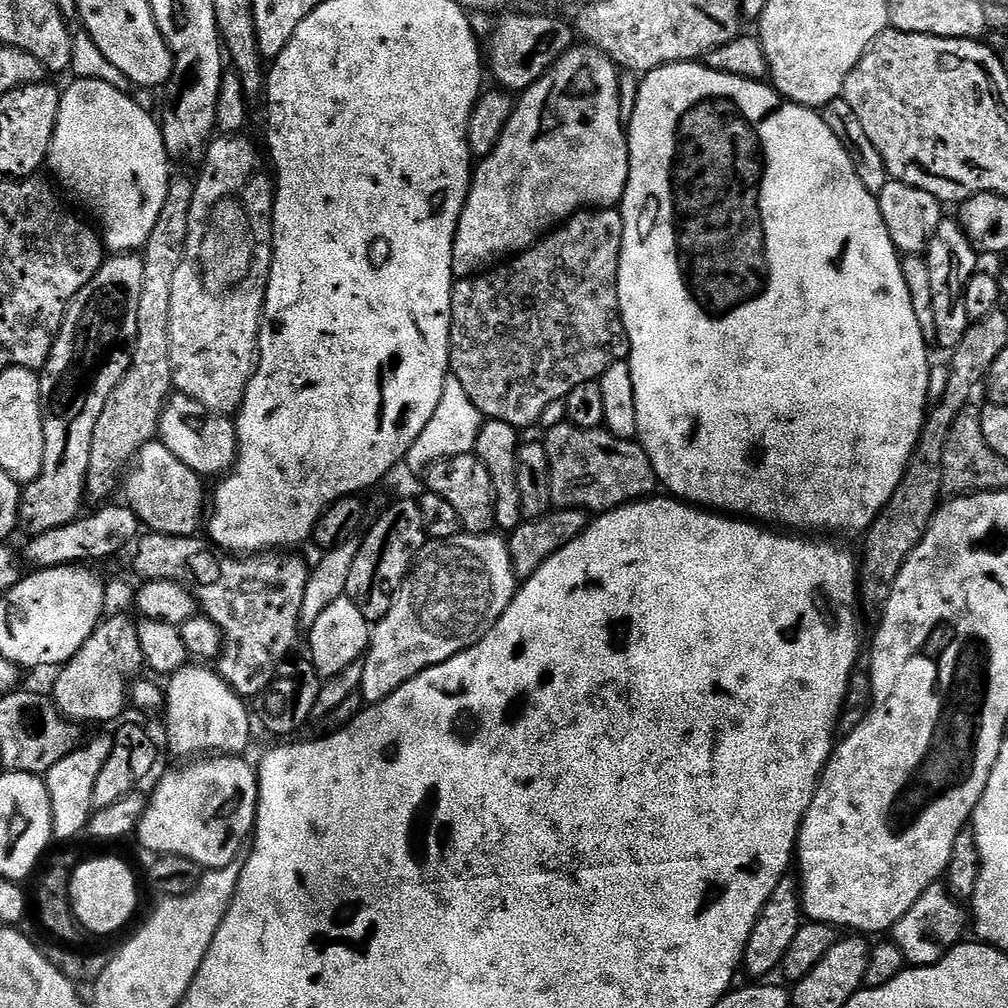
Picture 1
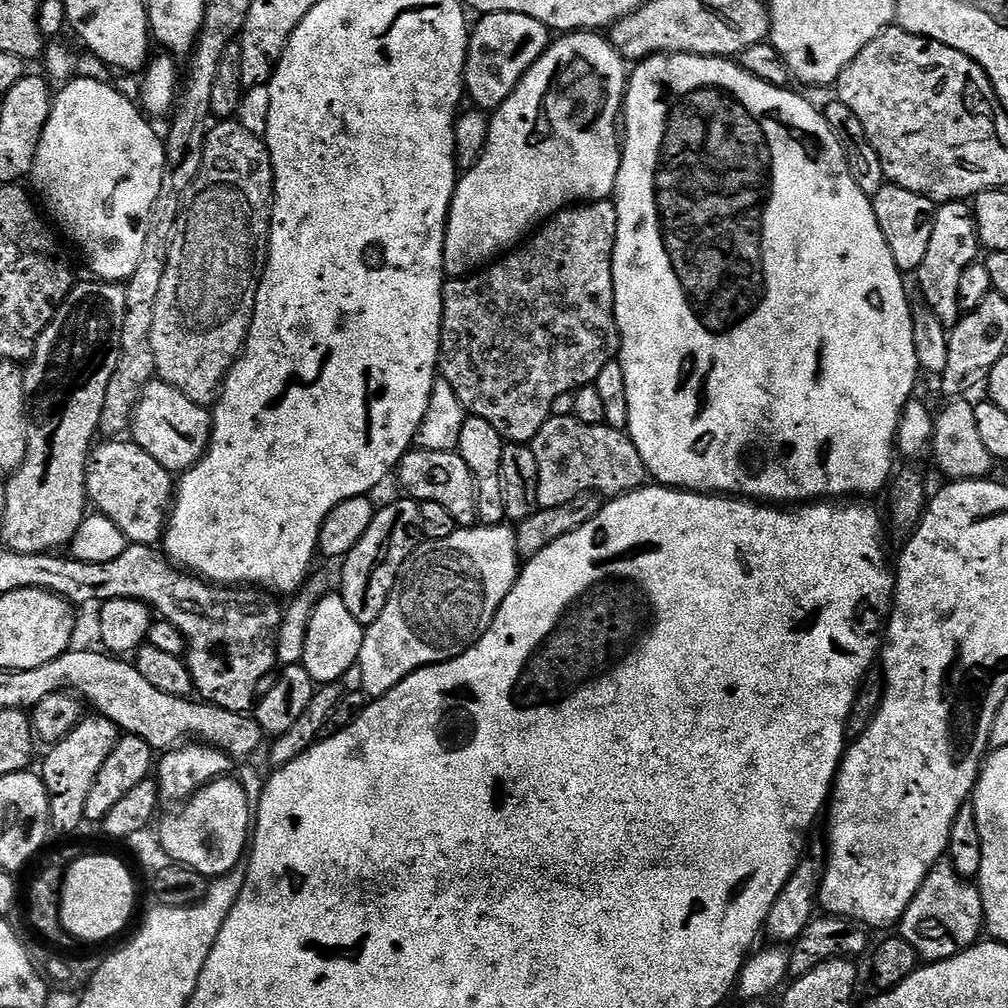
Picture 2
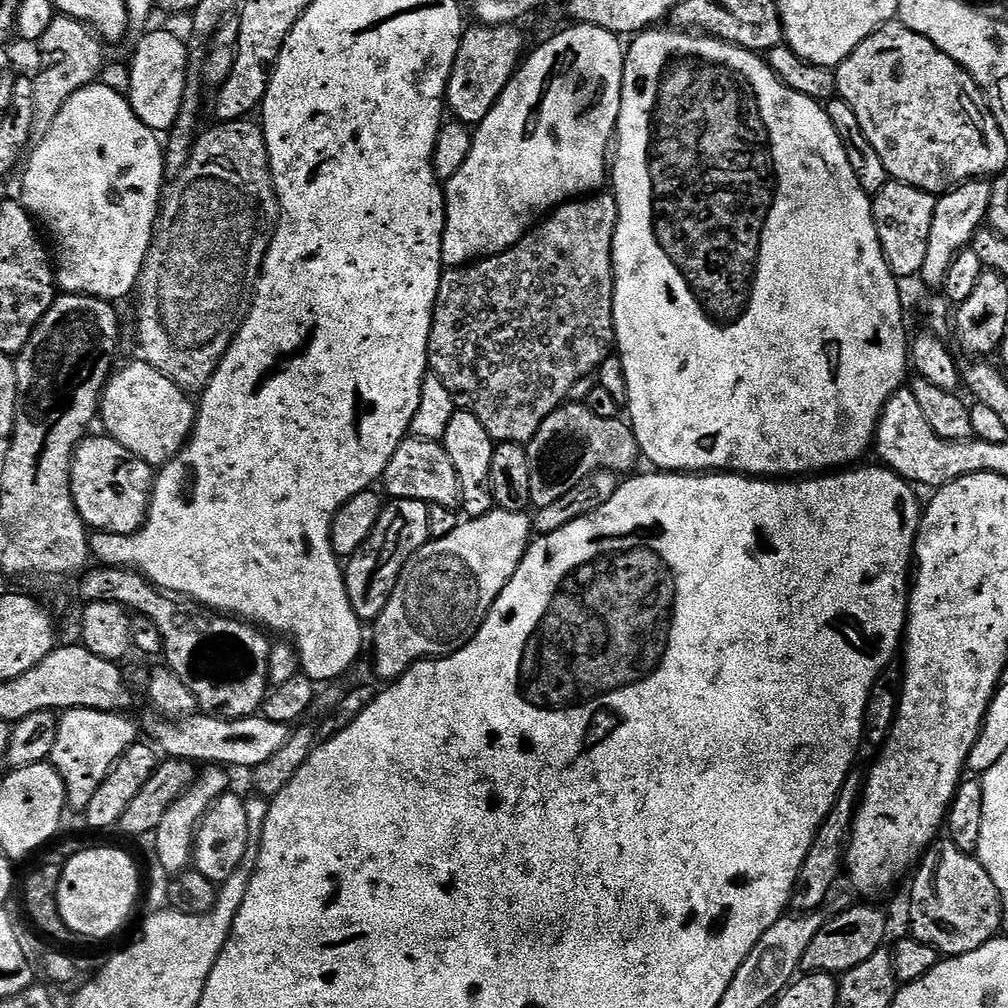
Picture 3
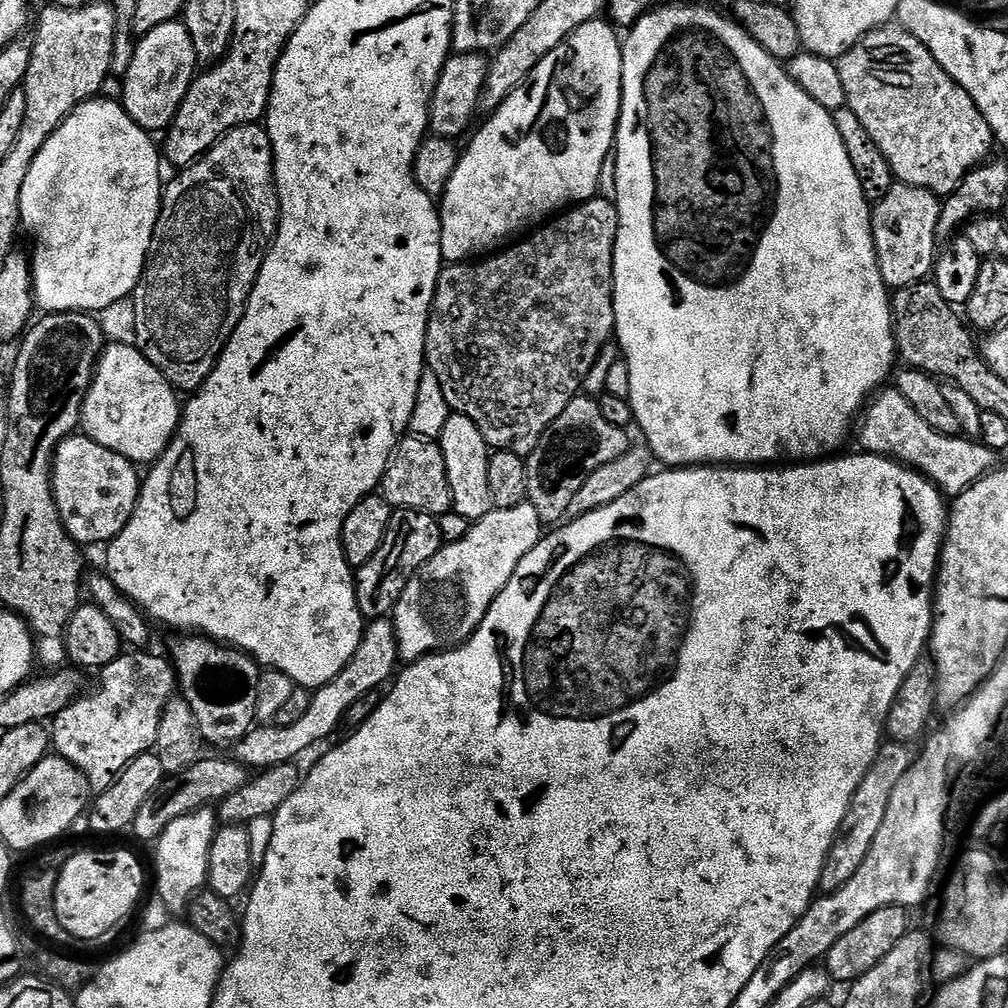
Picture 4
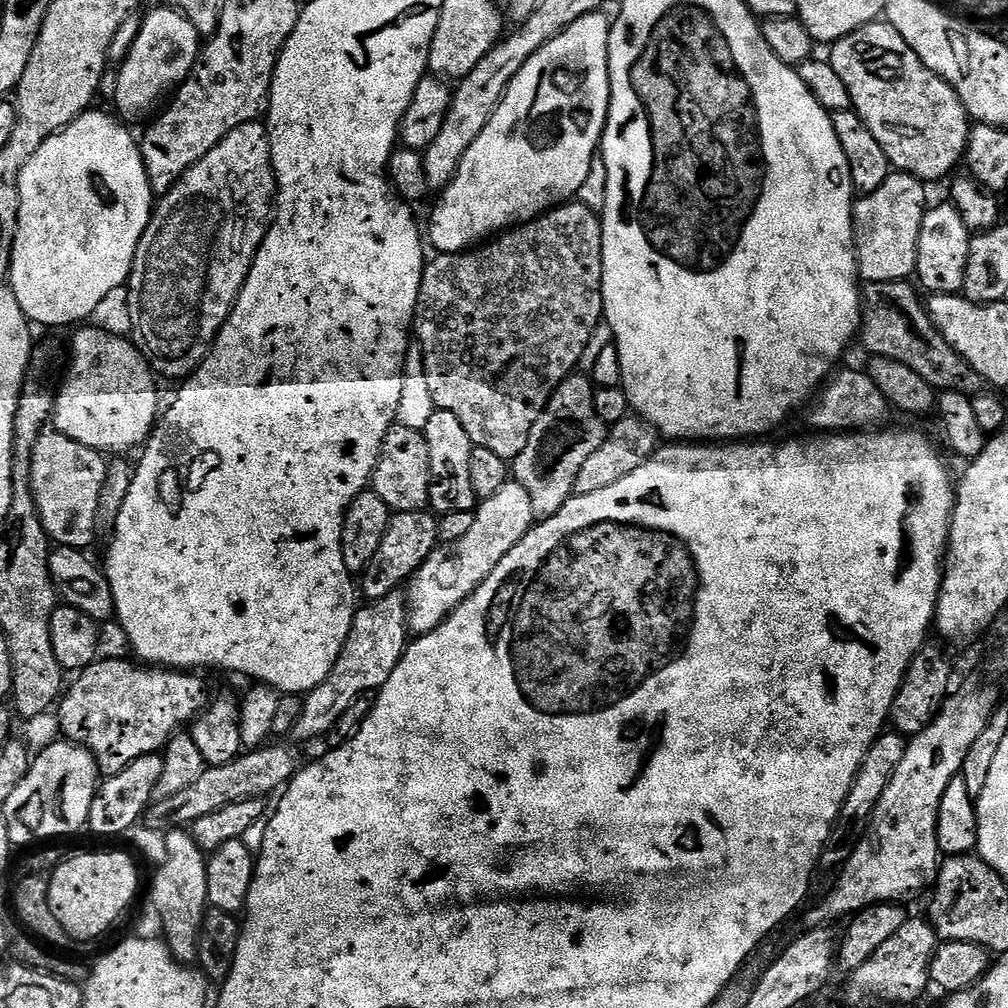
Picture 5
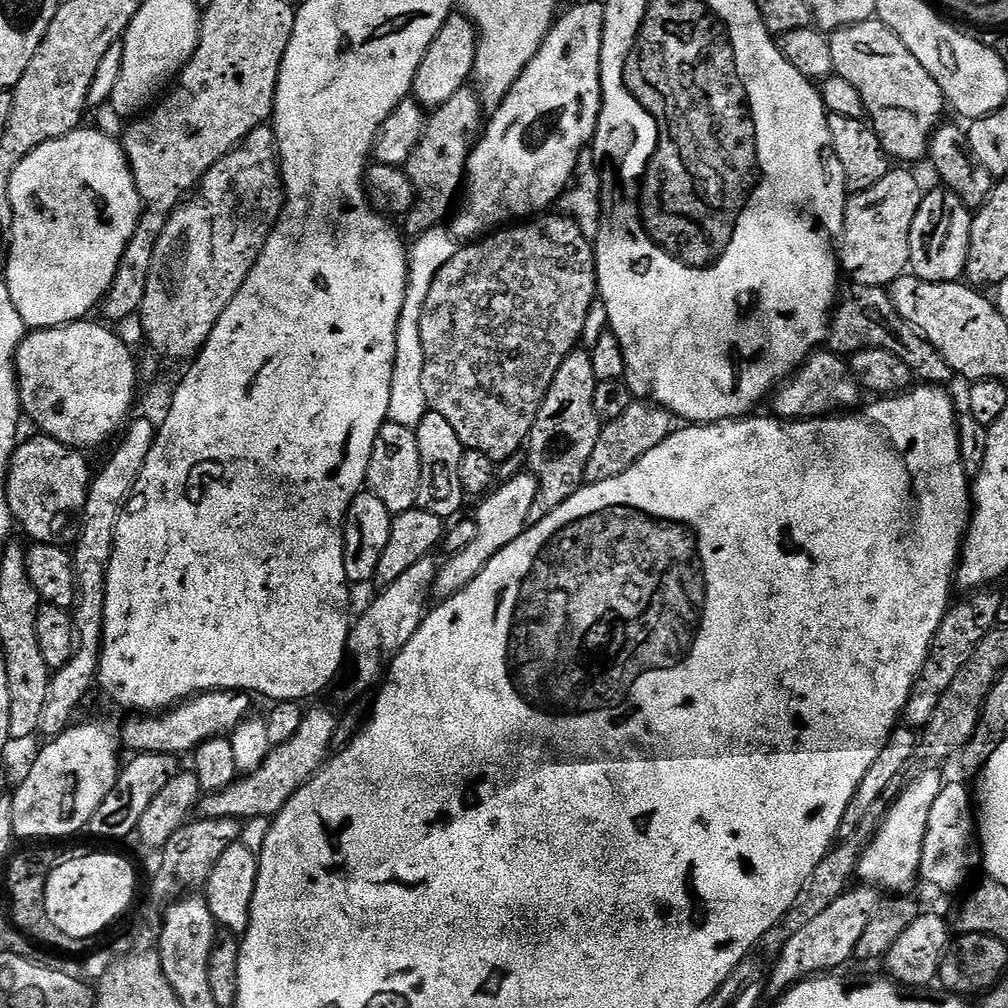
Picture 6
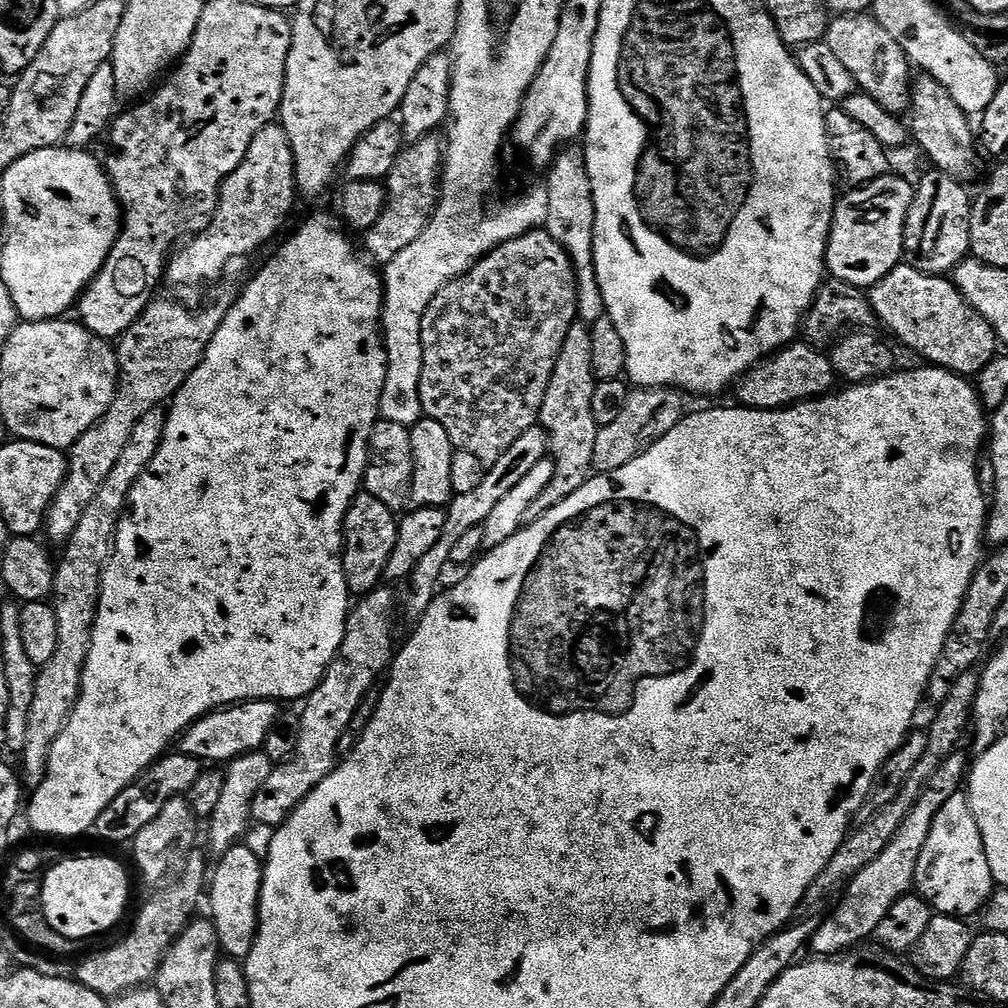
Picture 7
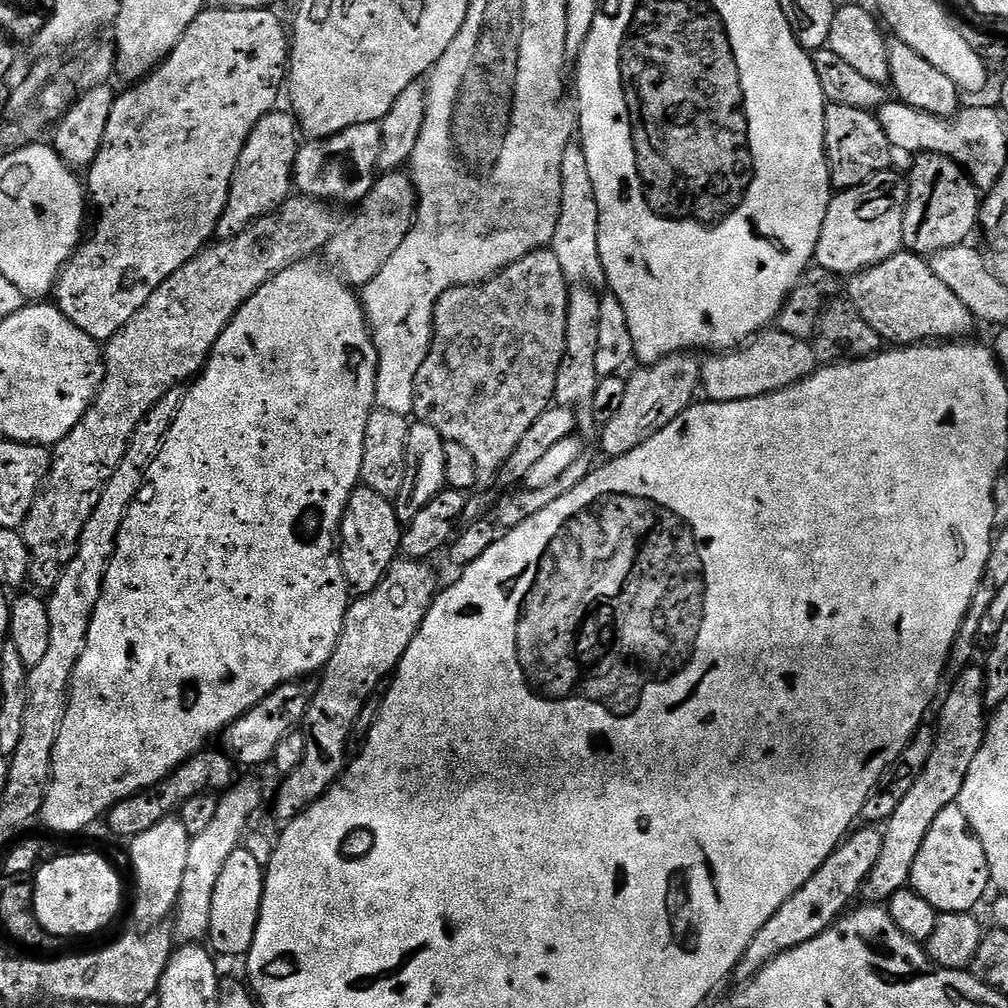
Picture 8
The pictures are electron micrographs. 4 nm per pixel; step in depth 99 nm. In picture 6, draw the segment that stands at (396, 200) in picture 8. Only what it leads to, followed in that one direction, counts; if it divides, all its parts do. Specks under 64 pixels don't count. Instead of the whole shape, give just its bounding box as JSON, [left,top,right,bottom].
[403,86,486,238]

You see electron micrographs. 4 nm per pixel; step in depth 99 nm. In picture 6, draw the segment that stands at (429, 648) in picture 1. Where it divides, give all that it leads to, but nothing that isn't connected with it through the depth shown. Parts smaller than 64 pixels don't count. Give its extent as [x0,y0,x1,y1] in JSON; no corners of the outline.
[434,474,536,598]

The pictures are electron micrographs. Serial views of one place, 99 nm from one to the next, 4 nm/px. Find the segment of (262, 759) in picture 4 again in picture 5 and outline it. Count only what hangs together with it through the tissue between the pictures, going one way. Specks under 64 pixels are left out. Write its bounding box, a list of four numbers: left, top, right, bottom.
[291,591,409,740]

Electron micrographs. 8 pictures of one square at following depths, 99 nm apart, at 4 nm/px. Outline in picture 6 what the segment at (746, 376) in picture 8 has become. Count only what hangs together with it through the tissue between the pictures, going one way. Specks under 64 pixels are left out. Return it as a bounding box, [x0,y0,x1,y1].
[771,350,862,420]

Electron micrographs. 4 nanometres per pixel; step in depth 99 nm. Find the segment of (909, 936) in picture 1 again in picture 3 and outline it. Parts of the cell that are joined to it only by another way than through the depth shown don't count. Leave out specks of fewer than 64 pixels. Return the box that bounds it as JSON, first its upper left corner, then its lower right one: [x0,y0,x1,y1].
[908,838,1006,958]

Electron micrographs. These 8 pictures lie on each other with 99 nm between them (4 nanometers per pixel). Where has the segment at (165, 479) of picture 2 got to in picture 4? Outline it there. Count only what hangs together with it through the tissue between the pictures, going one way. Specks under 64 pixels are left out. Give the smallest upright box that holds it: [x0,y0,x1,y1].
[52,434,142,546]

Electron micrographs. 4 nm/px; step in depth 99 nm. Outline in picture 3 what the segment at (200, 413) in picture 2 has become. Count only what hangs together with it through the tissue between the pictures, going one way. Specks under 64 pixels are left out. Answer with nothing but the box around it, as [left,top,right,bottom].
[99,358,197,466]

